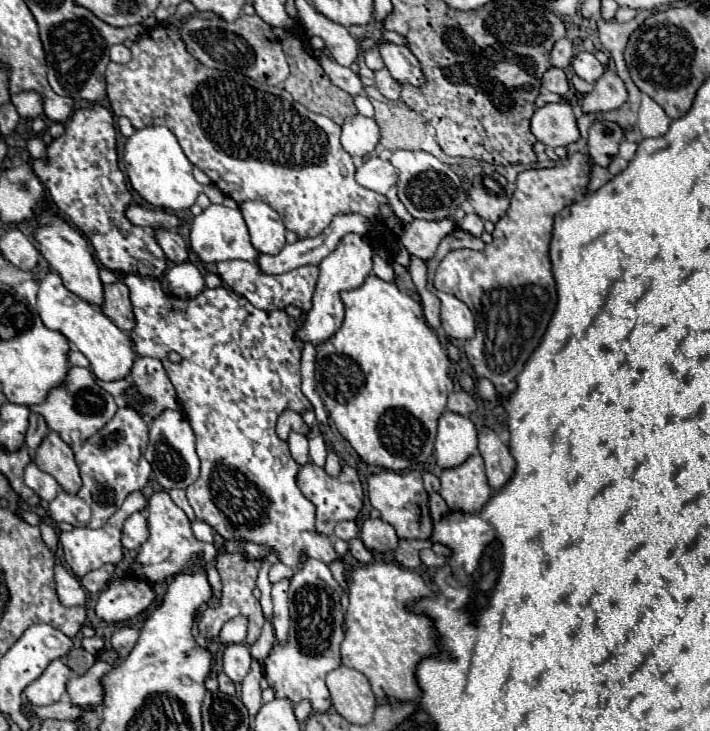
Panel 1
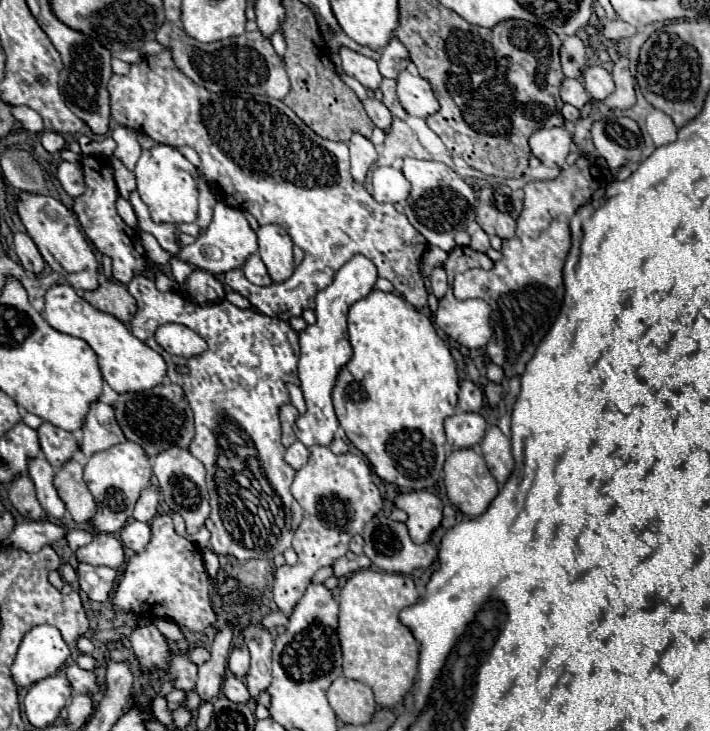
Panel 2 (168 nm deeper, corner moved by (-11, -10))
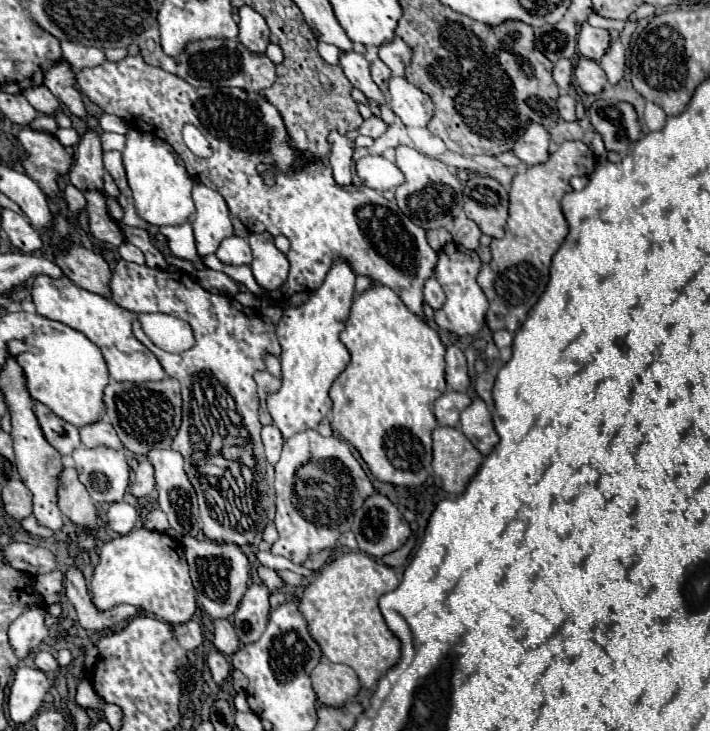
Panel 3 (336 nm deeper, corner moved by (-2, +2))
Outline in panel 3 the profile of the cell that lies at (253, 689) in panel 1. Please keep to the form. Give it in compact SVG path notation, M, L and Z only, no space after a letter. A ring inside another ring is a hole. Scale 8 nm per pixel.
M252 582L248 586L236 614L232 616L234 630L242 644L256 642L260 638L260 634L264 632L268 614L270 614L268 598L270 598L270 590L266 588L266 584Z

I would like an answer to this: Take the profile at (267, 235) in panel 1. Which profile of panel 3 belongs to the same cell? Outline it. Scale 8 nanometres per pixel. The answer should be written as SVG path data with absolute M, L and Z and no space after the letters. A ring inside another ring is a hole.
M264 232L264 234L250 234L248 238L254 260L252 260L252 274L256 282L264 290L278 290L288 276L288 260L286 256L274 246L274 238Z

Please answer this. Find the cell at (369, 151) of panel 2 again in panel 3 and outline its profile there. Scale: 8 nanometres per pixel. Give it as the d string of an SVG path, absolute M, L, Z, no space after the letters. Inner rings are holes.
M330 132L328 142L332 146L330 150L330 158L328 164L332 168L334 180L338 186L348 186L350 184L350 166L352 166L352 146L350 142L338 134L338 132Z

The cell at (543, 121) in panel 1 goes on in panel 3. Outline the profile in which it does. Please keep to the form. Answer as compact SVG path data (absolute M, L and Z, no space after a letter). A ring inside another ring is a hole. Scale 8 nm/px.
M530 124L522 138L516 140L512 152L528 166L536 166L548 160L548 146L550 146L550 134L540 124Z

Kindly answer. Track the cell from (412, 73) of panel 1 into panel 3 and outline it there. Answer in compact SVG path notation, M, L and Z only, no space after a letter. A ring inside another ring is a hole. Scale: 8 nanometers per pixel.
M392 78L388 92L390 92L388 106L406 126L414 128L428 126L428 122L434 116L434 104L426 94L422 94L406 78Z

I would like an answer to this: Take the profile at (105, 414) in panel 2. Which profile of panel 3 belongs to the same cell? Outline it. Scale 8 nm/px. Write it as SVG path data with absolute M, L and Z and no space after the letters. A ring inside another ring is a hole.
M100 420L96 424L88 424L80 428L80 440L84 446L88 448L98 448L98 446L106 446L106 448L114 448L114 450L122 450L122 442L118 440L114 428Z

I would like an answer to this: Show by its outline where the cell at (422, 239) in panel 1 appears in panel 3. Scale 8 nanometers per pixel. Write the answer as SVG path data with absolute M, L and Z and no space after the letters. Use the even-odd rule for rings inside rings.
M430 278L430 280L426 282L426 286L424 286L424 298L426 298L426 302L428 302L428 306L430 306L432 310L442 308L446 296L444 296L444 290L440 288L440 284L436 282L436 278Z

